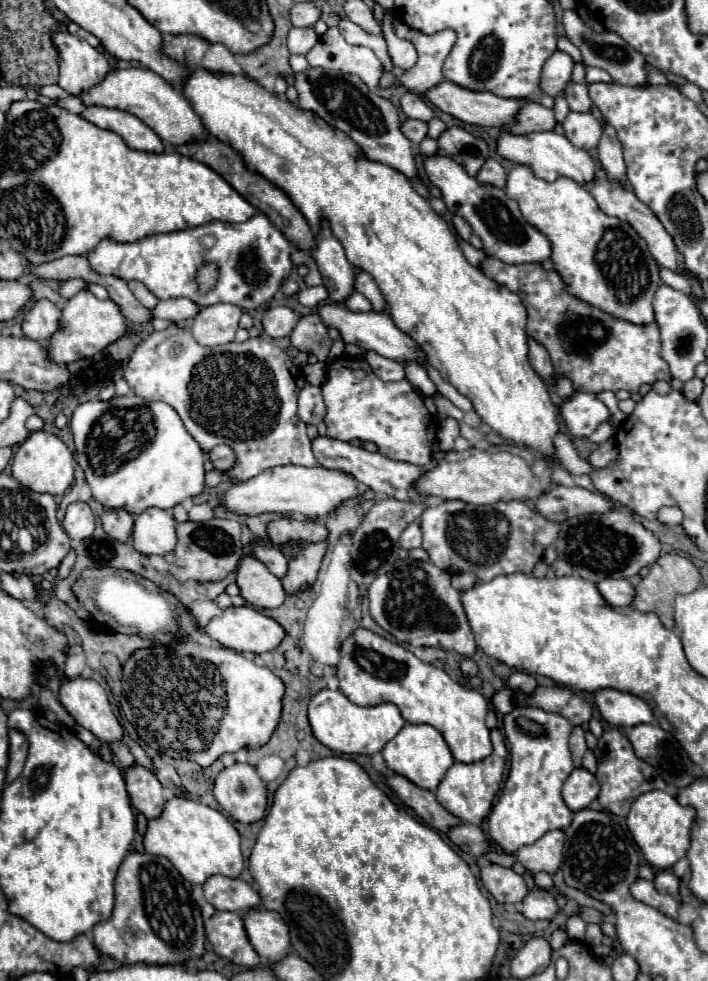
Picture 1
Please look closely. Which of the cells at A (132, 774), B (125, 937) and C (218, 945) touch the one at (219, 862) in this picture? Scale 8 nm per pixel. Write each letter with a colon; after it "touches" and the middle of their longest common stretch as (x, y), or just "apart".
A: touches (162, 811)
B: touches (172, 865)
C: apart

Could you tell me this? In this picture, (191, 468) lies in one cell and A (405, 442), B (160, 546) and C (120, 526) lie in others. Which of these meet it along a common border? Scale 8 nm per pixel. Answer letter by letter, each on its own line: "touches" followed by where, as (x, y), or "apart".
A: apart
B: touches (151, 507)
C: touches (120, 507)

